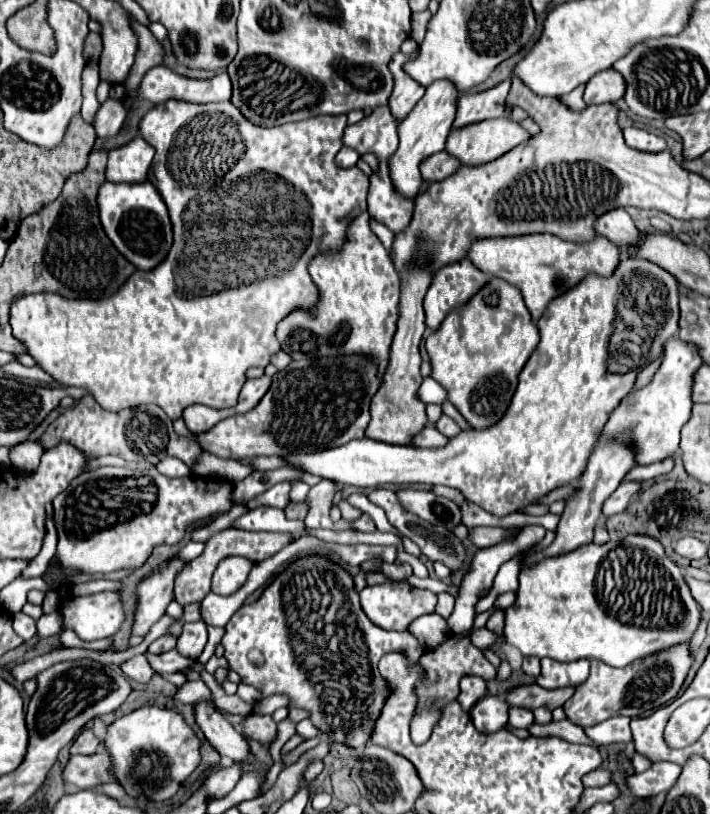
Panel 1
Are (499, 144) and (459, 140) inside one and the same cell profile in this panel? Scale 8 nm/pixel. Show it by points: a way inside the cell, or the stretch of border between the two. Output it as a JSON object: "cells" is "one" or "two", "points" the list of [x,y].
{"cells":"one","points":[[479,136]]}

